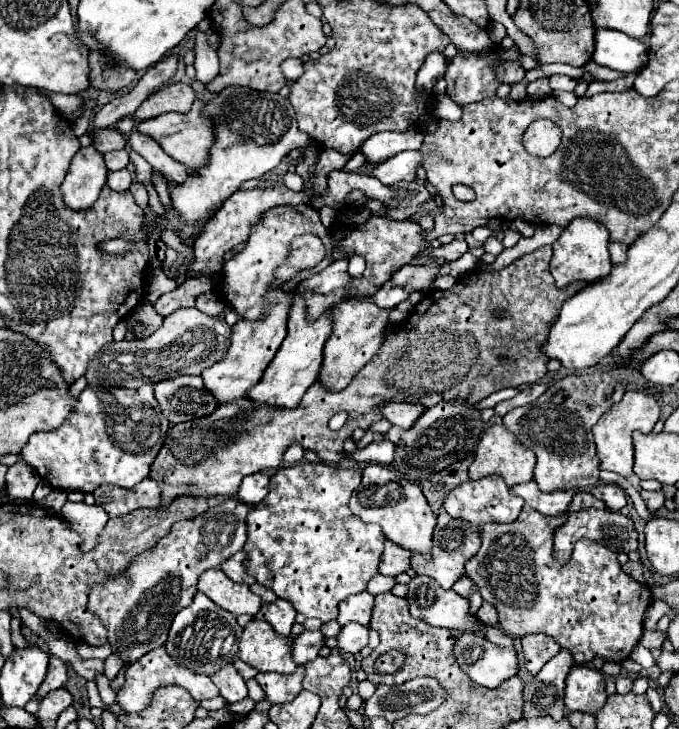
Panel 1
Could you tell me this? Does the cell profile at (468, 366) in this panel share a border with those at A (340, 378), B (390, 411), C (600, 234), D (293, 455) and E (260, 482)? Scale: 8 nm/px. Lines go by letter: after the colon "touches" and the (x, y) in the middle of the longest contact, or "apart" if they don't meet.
A: touches (356, 373)
B: touches (402, 401)
C: touches (553, 276)
D: touches (290, 445)
E: touches (248, 475)

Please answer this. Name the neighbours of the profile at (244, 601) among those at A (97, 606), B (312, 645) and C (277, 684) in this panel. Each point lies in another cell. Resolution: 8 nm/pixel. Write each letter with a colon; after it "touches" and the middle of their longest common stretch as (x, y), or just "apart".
A: touches (202, 573)
B: apart
C: apart

